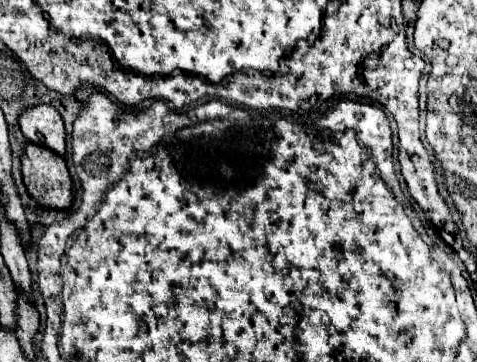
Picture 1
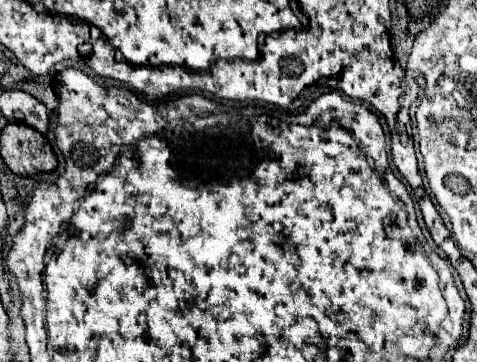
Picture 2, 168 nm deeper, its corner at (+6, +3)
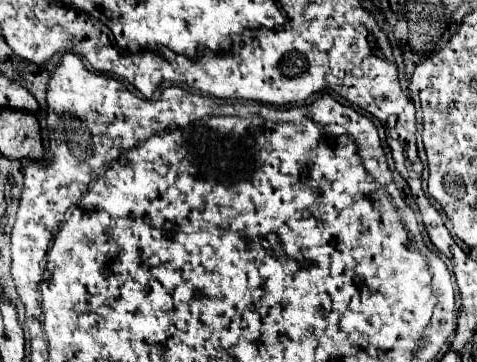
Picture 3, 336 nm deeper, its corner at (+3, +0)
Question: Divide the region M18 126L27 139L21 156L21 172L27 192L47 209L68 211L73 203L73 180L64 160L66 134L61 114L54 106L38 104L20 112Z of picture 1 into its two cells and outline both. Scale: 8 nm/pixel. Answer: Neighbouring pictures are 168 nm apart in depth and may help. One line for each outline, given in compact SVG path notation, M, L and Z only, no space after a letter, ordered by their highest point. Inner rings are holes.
M38 104L22 110L18 116L18 126L27 141L50 148L64 157L66 152L64 121L54 106Z
M33 142L24 143L24 149L21 156L21 172L27 192L41 206L47 209L55 209L55 211L68 211L73 203L73 180L67 168L63 156L56 154L50 148L39 146Z

